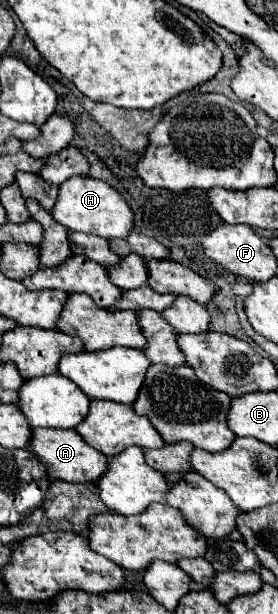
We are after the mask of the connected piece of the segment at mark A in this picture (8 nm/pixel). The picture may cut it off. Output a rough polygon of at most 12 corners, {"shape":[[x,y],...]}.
{"shape":[[33,429],[51,479],[97,483],[107,457],[73,429]]}

